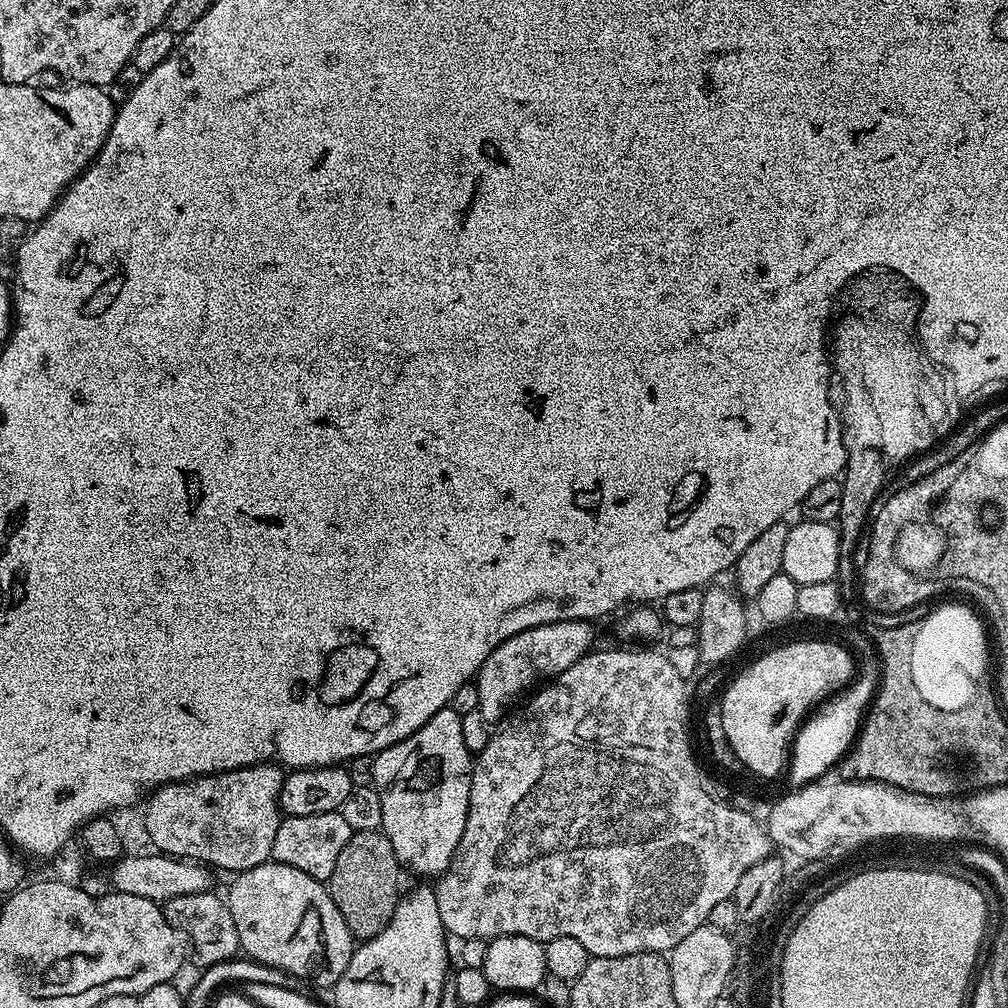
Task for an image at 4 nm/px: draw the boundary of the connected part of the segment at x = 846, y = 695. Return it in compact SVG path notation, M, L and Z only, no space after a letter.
M875 671L864 672L859 676L860 673L835 699L825 703L815 715L803 721L790 748L790 772L792 768L793 785L801 786L811 781L819 781L825 775L823 772L832 763L833 767L852 747L862 727L862 717L878 687L878 676Z

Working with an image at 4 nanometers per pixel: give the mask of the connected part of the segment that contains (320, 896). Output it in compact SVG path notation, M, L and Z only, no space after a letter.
M275 862L254 866L239 873L233 880L236 881L228 888L226 903L230 918L234 918L234 926L238 929L238 942L243 955L249 960L255 960L257 964L289 972L309 985L335 986L352 957L354 937L338 906L334 906L334 898L330 898L327 887L321 881L310 878L310 874L294 870L294 866Z

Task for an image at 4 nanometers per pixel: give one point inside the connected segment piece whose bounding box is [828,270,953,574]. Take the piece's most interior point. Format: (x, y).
(889, 410)

